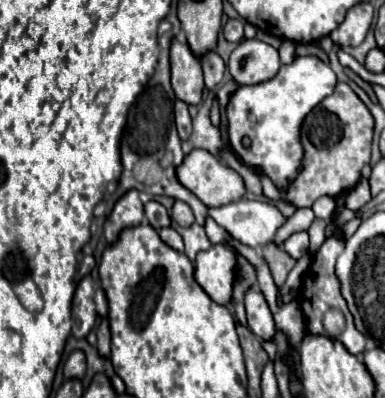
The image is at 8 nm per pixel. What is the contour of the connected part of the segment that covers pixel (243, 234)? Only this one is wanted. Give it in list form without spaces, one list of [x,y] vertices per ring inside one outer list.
[[[248,199],[214,207],[210,209],[210,217],[226,229],[234,241],[248,247],[270,243],[276,229],[284,223],[282,213],[272,203]]]

